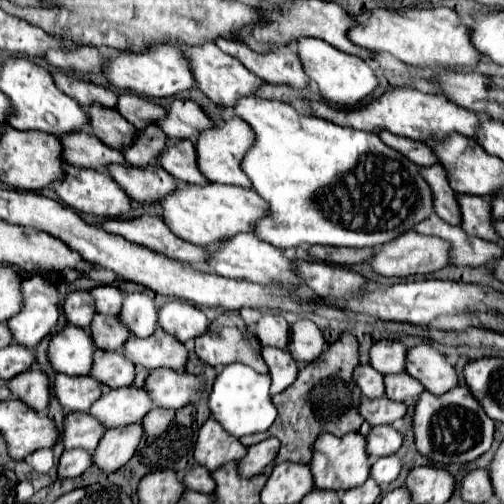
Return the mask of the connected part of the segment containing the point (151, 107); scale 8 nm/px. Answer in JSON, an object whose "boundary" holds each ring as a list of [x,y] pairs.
{"boundary":[[[120,95],[118,97],[118,113],[122,117],[126,117],[136,129],[146,129],[148,125],[156,123],[158,119],[166,117],[166,109],[144,99],[144,97],[138,97],[138,95]]]}

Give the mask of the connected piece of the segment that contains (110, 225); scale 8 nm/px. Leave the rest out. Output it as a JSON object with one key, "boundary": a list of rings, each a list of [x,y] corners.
{"boundary":[[[142,215],[142,217],[130,219],[130,221],[108,219],[102,223],[102,229],[106,229],[108,233],[114,233],[114,235],[122,235],[124,239],[144,245],[160,255],[166,255],[166,257],[172,257],[172,259],[178,259],[178,261],[184,261],[190,265],[206,265],[208,257],[210,257],[206,253],[206,249],[176,237],[168,229],[168,225],[164,221],[160,221],[158,217]]]}

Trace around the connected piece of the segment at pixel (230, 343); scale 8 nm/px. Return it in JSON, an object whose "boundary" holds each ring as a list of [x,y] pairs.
{"boundary":[[[212,323],[204,335],[196,339],[196,355],[212,365],[222,369],[230,363],[244,363],[258,373],[266,373],[268,367],[260,355],[260,343],[244,333],[246,327],[230,323]]]}

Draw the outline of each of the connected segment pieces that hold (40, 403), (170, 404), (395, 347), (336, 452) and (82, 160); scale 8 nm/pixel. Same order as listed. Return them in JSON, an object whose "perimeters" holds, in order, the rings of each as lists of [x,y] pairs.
{"perimeters":[[[[40,369],[24,371],[8,381],[8,389],[14,397],[24,401],[36,413],[48,409],[50,385],[48,385],[48,377],[44,371],[40,371]]],[[[156,369],[150,371],[150,375],[144,381],[144,391],[148,393],[154,407],[164,409],[180,409],[188,403],[198,401],[204,397],[204,381],[196,375],[190,375],[186,371],[168,371],[168,369]]],[[[382,339],[374,343],[368,351],[370,355],[370,365],[380,371],[382,375],[394,375],[404,371],[406,363],[406,347],[400,341],[394,339]]],[[[322,433],[312,445],[312,461],[308,467],[314,475],[316,489],[348,491],[356,485],[362,485],[368,479],[368,467],[370,467],[370,459],[364,451],[364,437],[360,433],[348,433],[344,437]]],[[[64,135],[60,137],[64,147],[64,159],[66,163],[82,169],[94,169],[94,171],[108,171],[108,165],[126,165],[130,163],[124,159],[124,155],[108,145],[104,145],[96,135]]]]}

